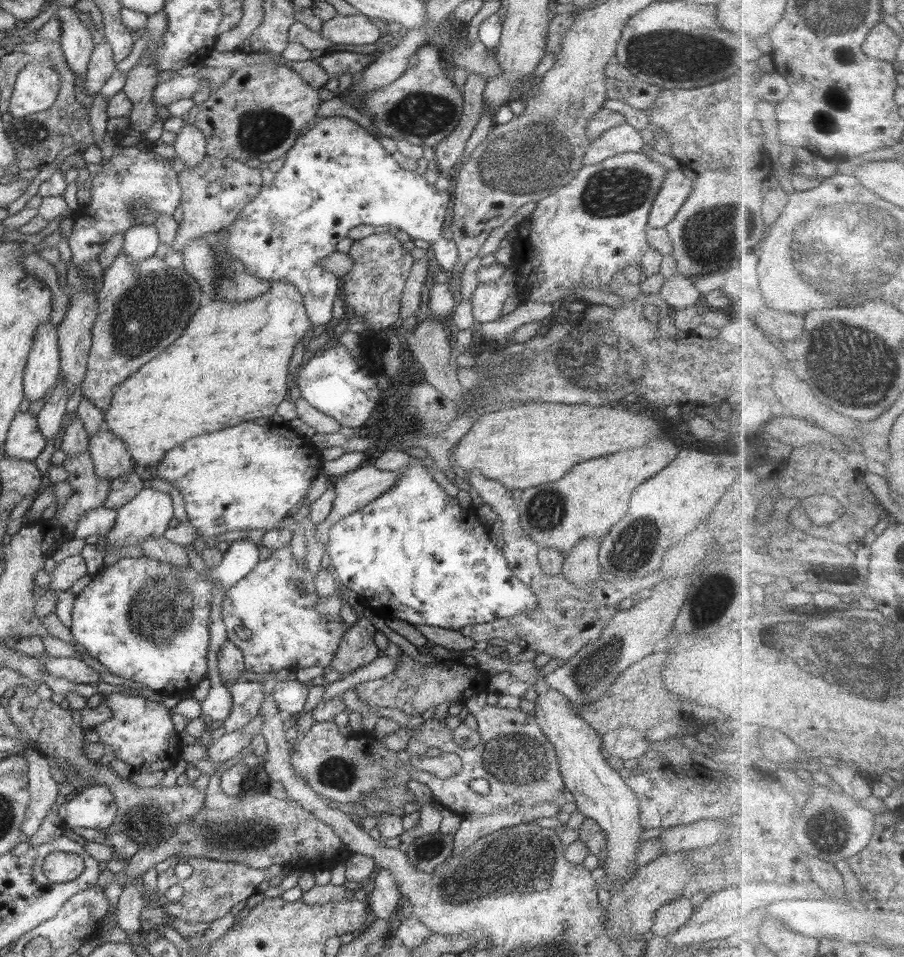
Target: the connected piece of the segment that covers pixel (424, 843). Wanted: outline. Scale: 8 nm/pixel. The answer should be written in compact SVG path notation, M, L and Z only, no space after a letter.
M440 831L426 834L416 838L405 854L416 869L432 872L450 858L454 850L453 842L454 834L442 834Z

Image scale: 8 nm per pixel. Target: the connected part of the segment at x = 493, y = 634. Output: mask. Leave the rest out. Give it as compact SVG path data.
M507 560L520 582L534 590L539 606L533 611L526 611L510 618L501 618L494 622L474 624L461 628L462 635L475 642L488 641L491 638L503 638L508 643L521 646L523 650L535 650L550 655L552 658L568 660L574 656L582 645L596 640L602 629L608 624L611 616L616 614L616 607L626 597L636 597L640 594L635 580L618 579L613 582L598 580L596 585L576 585L570 583L560 573L552 577L546 574L539 565L539 560Z

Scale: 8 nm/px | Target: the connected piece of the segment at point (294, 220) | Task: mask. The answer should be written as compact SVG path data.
M318 116L318 117L316 117L316 120L317 120L317 122L315 122L315 125L310 130L307 130L306 132L304 132L302 137L298 138L296 140L296 142L291 146L289 151L285 154L286 155L285 163L280 168L280 171L278 171L278 173L275 173L275 177L273 178L273 181L270 182L270 185L268 184L268 186L261 188L261 191L258 192L258 194L254 198L252 198L252 200L239 212L239 216L237 217L237 219L232 224L229 224L227 226L227 228L223 228L223 230L219 230L219 232L210 232L206 236L201 236L200 238L196 238L194 240L191 240L186 245L186 248L183 248L183 250L180 250L180 252L184 256L184 261L183 261L182 266L184 266L184 268L186 269L186 272L189 275L192 275L198 281L198 284L200 285L200 290L202 290L202 293L206 293L208 298L210 298L213 301L216 301L216 286L214 284L214 281L215 281L215 276L219 275L219 274L217 274L217 268L216 268L215 264L221 263L221 262L217 262L217 260L215 260L215 258L217 257L217 256L215 256L215 242L219 239L219 234L224 233L225 234L225 238L223 238L225 240L224 248L225 248L225 251L227 252L227 255L230 255L231 257L236 257L237 259L240 259L240 262L242 262L242 264L245 266L245 269L250 274L253 274L254 276L257 276L258 278L261 278L262 280L265 280L266 282L269 282L269 283L271 283L272 281L286 281L287 283L292 283L294 285L294 287L298 290L298 292L303 294L303 296L304 296L304 307L307 310L308 319L310 319L310 323L318 331L320 329L323 329L323 327L327 323L332 321L334 300L336 300L336 297L339 294L341 289L340 289L340 277L336 276L335 274L332 274L331 272L329 272L325 268L318 266L317 262L321 258L326 258L326 255L332 254L334 251L336 251L335 246L336 246L337 242L339 242L342 238L348 236L350 230L352 230L352 228L354 228L355 226L358 226L361 224L367 224L368 226L388 226L393 231L402 230L402 232L406 232L406 234L409 234L410 238L413 240L414 239L425 240L426 242L431 244L431 247L430 247L431 253L434 254L434 257L437 259L438 263L448 273L450 273L451 270L454 268L454 266L456 265L459 258L458 258L458 250L456 248L456 244L454 244L454 240L446 239L442 236L442 234L443 234L442 226L444 226L444 216L446 216L446 212L448 212L448 202L450 202L450 191L448 191L448 190L441 191L441 190L436 189L436 187L434 187L433 184L430 184L426 179L423 178L423 175L416 170L411 171L409 169L401 168L400 165L398 165L398 163L396 163L396 160L392 157L392 154L390 154L382 146L382 143L372 133L368 132L364 127L360 126L357 122L354 122L353 120L350 120L349 118L346 118L344 116Z

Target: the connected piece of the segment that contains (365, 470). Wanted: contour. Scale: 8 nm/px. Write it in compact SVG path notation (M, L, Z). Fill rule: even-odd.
M368 465L364 467L359 467L355 471L348 472L347 474L344 474L339 477L333 477L329 478L329 487L334 489L335 495L332 501L332 510L330 511L330 514L322 521L317 524L317 527L315 528L315 538L319 540L322 544L326 544L326 550L327 545L329 544L328 540L328 532L330 530L331 526L334 526L339 520L342 520L345 516L348 516L350 514L354 514L354 512L358 512L359 509L363 509L364 506L366 506L371 500L377 499L378 496L380 496L383 492L386 492L387 488L390 488L394 483L395 480L399 477L399 471L382 471L374 465Z

